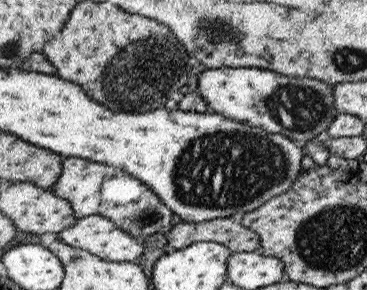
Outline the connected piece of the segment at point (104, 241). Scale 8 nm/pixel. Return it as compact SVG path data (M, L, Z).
M84 216L67 226L56 238L109 262L137 261L143 252L142 238L133 238L108 218Z

